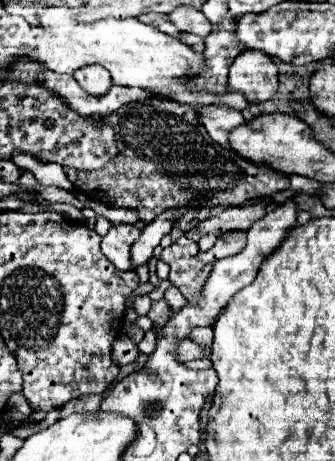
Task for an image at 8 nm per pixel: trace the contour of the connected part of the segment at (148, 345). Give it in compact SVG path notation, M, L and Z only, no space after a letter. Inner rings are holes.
M157 328L157 330L150 329L145 332L144 339L138 344L140 353L149 355L155 350L157 340L156 335L159 330L160 328Z

